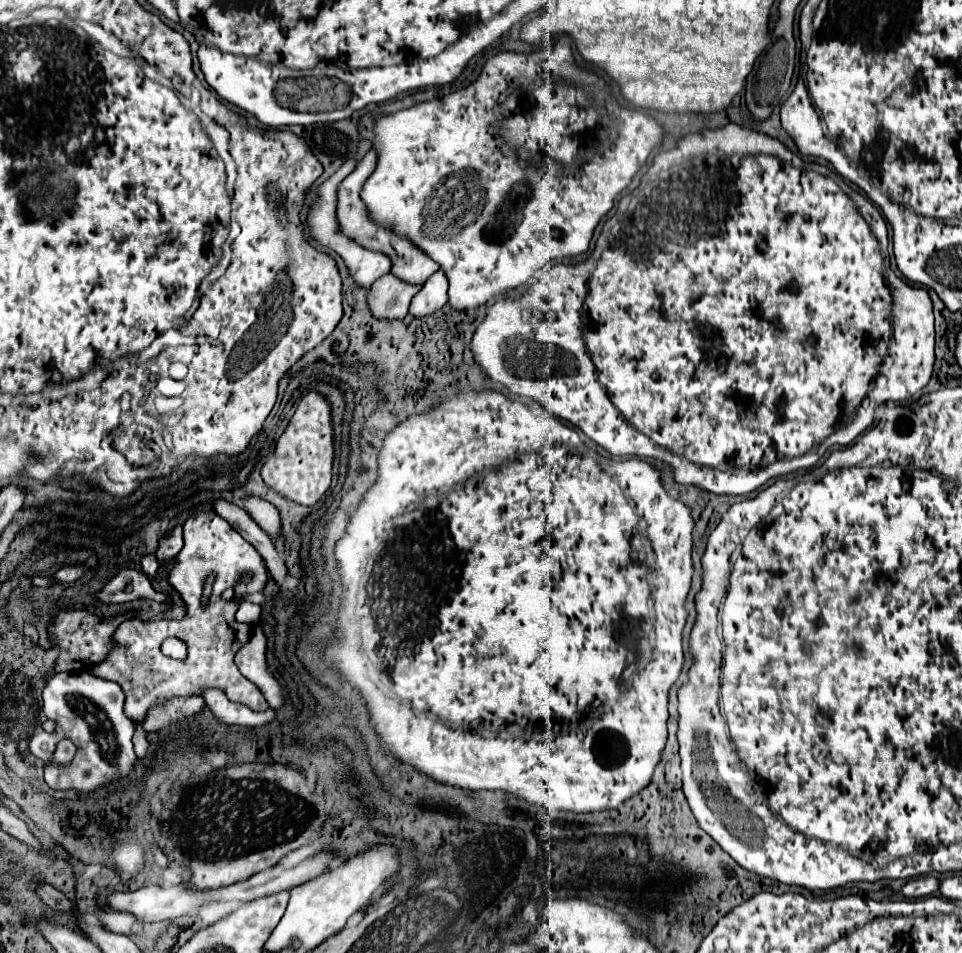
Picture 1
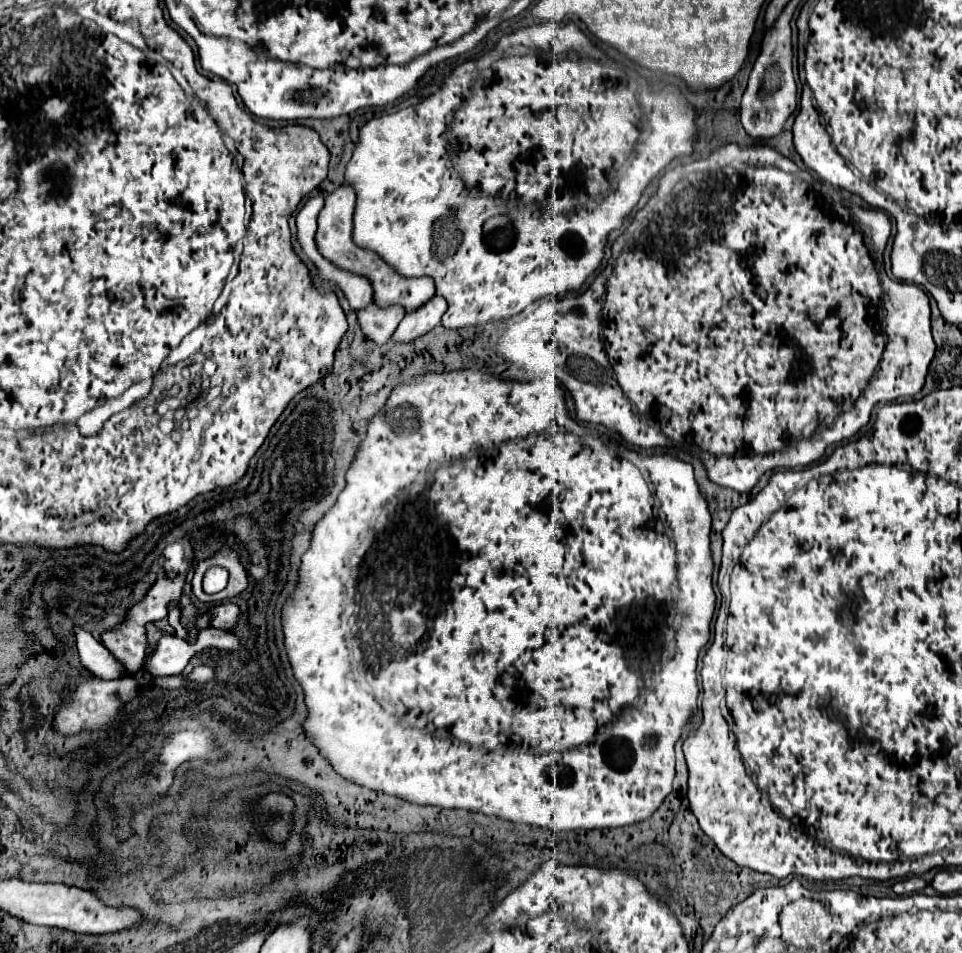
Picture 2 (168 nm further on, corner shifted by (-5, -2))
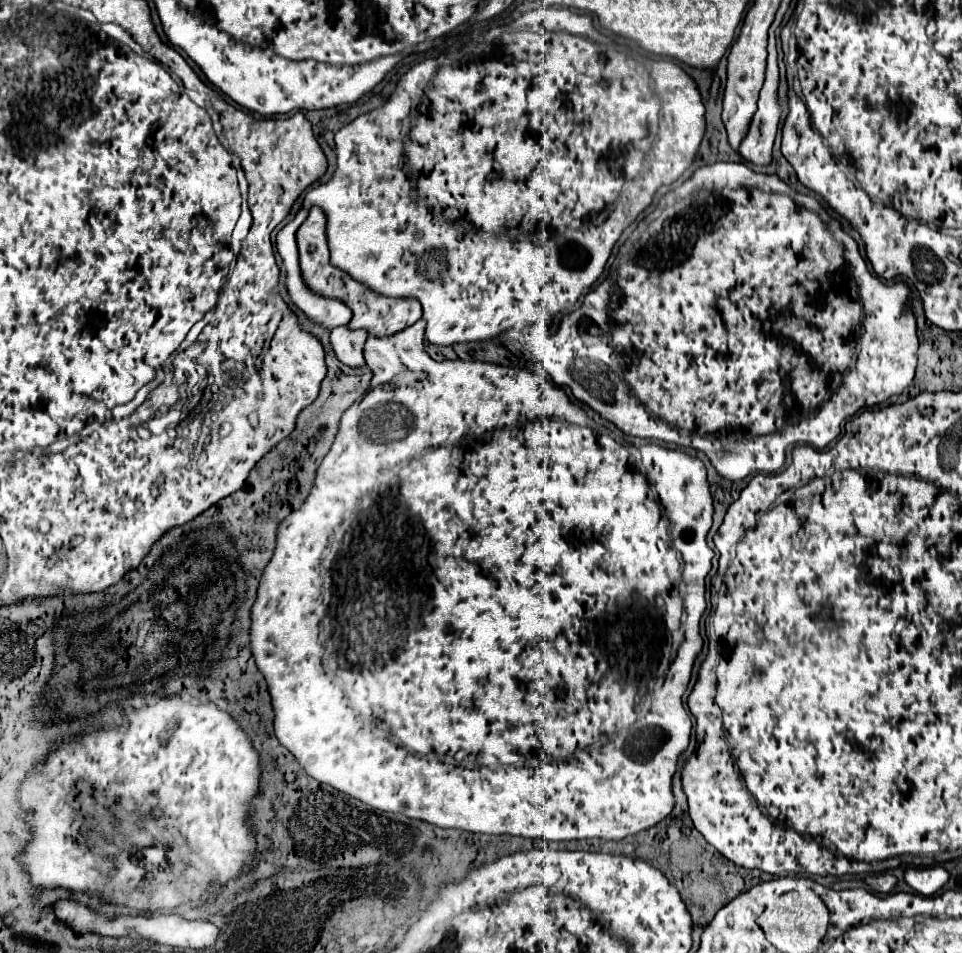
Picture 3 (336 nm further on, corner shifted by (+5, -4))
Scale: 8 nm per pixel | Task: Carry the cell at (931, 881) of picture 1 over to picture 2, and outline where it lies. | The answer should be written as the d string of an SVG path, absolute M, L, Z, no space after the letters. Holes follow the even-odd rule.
M908 877L908 879L902 879L898 883L892 885L892 891L896 895L912 895L912 893L918 893L926 887L926 881L920 879L920 877Z

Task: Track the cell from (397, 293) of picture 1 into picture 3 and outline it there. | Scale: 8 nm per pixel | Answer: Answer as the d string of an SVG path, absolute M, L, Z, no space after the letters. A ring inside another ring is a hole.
M348 325L336 327L330 333L330 343L336 357L348 367L364 365L364 343L368 339L368 331L350 331Z

